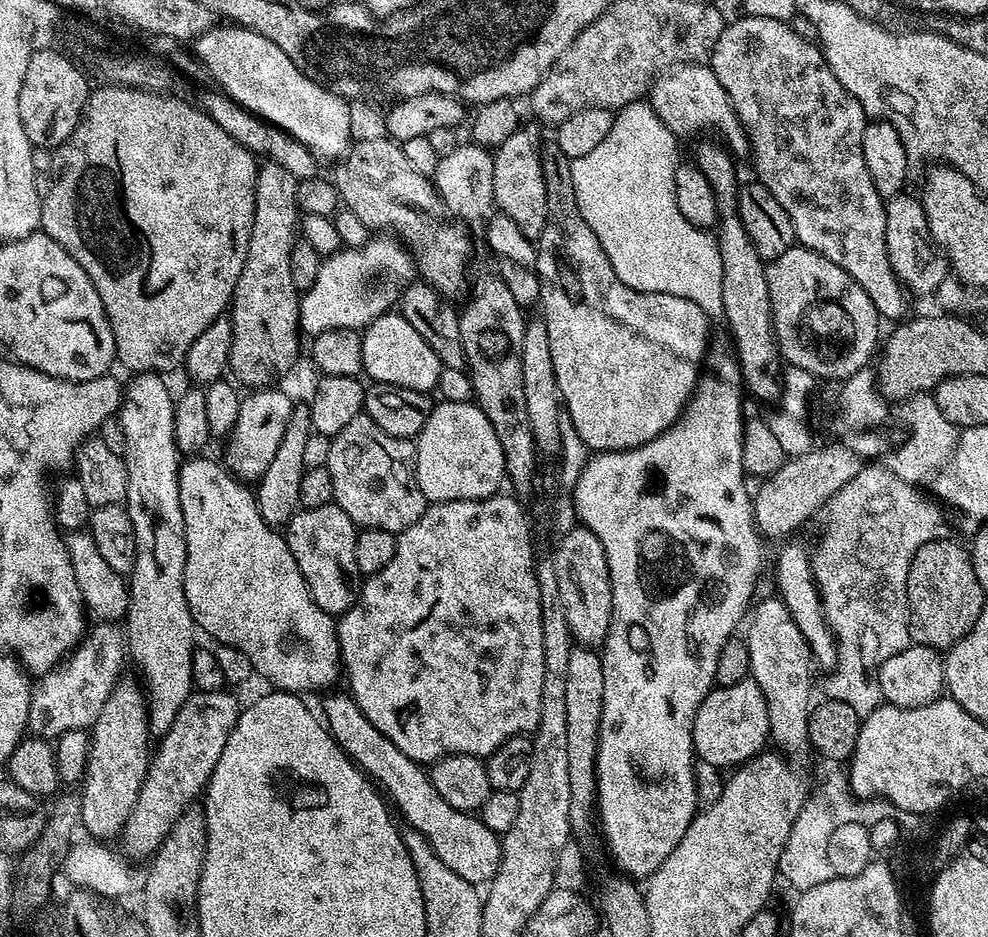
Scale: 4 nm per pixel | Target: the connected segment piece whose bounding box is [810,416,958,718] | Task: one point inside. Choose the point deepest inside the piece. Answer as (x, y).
(860, 564)

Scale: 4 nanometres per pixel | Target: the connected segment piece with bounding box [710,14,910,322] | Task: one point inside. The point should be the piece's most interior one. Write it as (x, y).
(805, 131)

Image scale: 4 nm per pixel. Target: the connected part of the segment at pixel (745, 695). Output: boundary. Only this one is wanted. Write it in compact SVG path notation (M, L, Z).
M751 678L734 682L734 686L713 687L702 702L692 727L692 746L695 755L699 759L701 756L706 763L713 764L716 768L728 768L727 770L756 759L765 751L769 740L766 698Z

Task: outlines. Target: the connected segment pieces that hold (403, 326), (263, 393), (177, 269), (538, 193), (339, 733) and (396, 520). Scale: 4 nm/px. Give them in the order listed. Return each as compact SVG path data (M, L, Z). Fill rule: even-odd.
M389 310L378 317L360 337L362 342L363 371L368 380L378 384L397 384L419 392L431 393L436 387L442 367L436 352L428 345L426 338L406 322L399 311Z
M269 386L263 390L252 390L241 399L237 420L226 436L228 449L222 455L223 463L229 472L241 482L259 482L262 474L266 474L266 466L274 459L274 453L282 444L282 434L286 434L286 422L294 407L284 392L275 392Z
M108 82L108 83L105 83L105 85L106 85L106 86L105 86L105 88L96 88L96 87L93 87L93 88L92 88L92 89L91 89L91 91L89 91L89 93L88 93L88 100L87 100L87 102L85 102L85 103L84 103L84 115L83 115L83 116L81 116L81 117L80 117L80 124L79 124L79 125L78 125L78 127L77 127L77 128L76 128L76 129L75 129L75 130L73 130L73 132L72 132L72 137L71 137L71 138L69 138L69 139L68 139L68 140L67 140L67 141L66 141L66 142L65 142L65 144L61 144L61 145L60 145L60 147L59 147L59 148L57 148L57 149L55 149L55 152L54 152L54 155L53 155L53 156L56 156L56 157L54 157L54 158L53 158L53 160L52 160L52 168L53 168L53 170L54 170L54 171L56 171L56 177L54 177L54 178L53 178L53 180L52 180L52 185L50 185L50 186L49 186L49 188L48 188L48 189L46 189L46 190L45 190L45 189L43 189L43 192L42 192L42 199L41 199L41 202L40 202L40 228L41 228L41 229L42 229L42 231L43 231L43 233L44 233L44 235L45 235L45 236L49 236L49 237L50 237L50 238L51 238L51 239L52 239L52 240L53 240L53 241L54 241L54 242L58 242L58 246L62 246L62 247L63 247L63 248L64 248L64 249L65 249L65 250L66 250L66 254L70 254L70 258L74 258L74 262L78 262L78 266L82 266L82 270L86 270L86 274L87 274L87 275L88 275L88 277L89 277L89 278L90 278L90 282L91 282L91 283L92 283L92 285L93 285L93 286L94 286L94 290L98 290L98 298L102 298L102 306L103 306L103 307L104 307L104 313L106 313L106 315L107 315L107 316L108 316L108 321L109 321L109 322L110 322L110 326L111 326L111 327L112 327L112 333L113 333L113 334L114 334L114 338L115 338L115 339L116 339L116 354L115 354L115 359L116 359L116 360L117 360L117 361L119 361L119 363L120 363L120 360L121 360L121 362L122 362L122 363L124 363L124 364L125 364L125 366L126 366L126 367L128 367L128 368L132 368L132 369L131 369L131 371L132 371L132 372L133 372L133 373L137 373L137 372L155 372L155 373L157 373L157 374L164 374L164 373L167 373L167 371L166 371L166 370L167 370L167 368L172 368L172 367L174 367L174 366L175 366L175 364L180 364L180 365L183 365L183 364L184 364L184 363L185 363L185 360L186 360L186 357L187 357L187 354L188 354L188 351L189 351L189 350L190 350L190 346L191 346L191 345L192 345L192 343L194 343L194 341L195 341L195 340L196 340L196 339L197 339L197 338L198 338L198 334L202 334L202 330L206 330L206 329L207 329L207 328L208 328L208 327L209 327L209 326L211 326L211 325L212 325L212 323L213 323L213 322L214 322L214 321L215 321L215 320L219 320L219 319L221 319L221 317L223 317L223 316L224 316L224 315L225 315L225 312L226 312L226 309L227 309L227 308L228 308L228 307L229 307L229 305L231 305L231 302L232 302L232 295L233 295L233 294L234 294L234 290L235 290L235 289L236 289L236 287L237 287L237 286L238 286L238 278L239 278L239 277L240 277L240 275L241 275L241 274L242 274L242 266L243 266L243 265L244 265L244 263L245 263L245 262L246 262L246 250L247 250L247 249L248 249L248 247L249 247L249 246L250 246L250 230L251 230L251 229L252 229L252 223L253 223L253 222L254 222L254 194L255 194L255 193L256 193L256 169L257 169L257 167L258 167L258 160L257 160L257 157L255 157L255 156L253 156L253 155L252 155L252 153L251 153L251 152L249 152L249 151L248 151L248 149L247 149L247 148L244 148L244 147L243 147L243 146L242 146L242 145L240 145L240 143L239 143L239 142L238 142L238 141L236 141L236 140L235 140L235 139L234 139L234 138L230 138L230 134L226 134L226 130L222 130L222 126L218 126L218 122L214 122L214 118L210 118L210 117L209 117L209 116L208 116L208 114L207 114L207 112L205 112L205 111L204 111L204 109L203 109L203 107L200 107L200 106L197 106L197 105L196 105L196 108L195 108L195 106L194 106L194 105L192 105L192 104L187 104L187 102L186 102L186 101L184 101L184 100L179 100L179 98L178 98L178 97L176 97L176 96L168 96L168 95L172 95L172 94L165 94L165 93L164 93L164 92L163 92L163 91L160 91L160 90L153 90L153 89L151 89L151 88L130 88L130 87L128 87L128 85L126 85L126 84L117 84L117 83L115 83L115 82Z
M520 126L516 132L510 134L493 155L493 198L499 211L514 218L518 230L530 238L539 237L540 231L546 222L546 182L542 174L542 162L540 161L541 129L525 128Z
M329 691L325 695L329 696L324 700L322 720L337 744L373 781L378 782L379 787L387 794L387 797L390 800L392 798L400 807L401 814L408 819L408 826L413 831L421 832L428 839L434 854L438 854L438 858L442 858L442 862L446 862L446 866L450 866L450 870L454 870L454 874L458 874L458 878L466 878L466 882L477 886L487 885L498 874L498 866L502 858L501 837L494 830L490 830L490 826L483 824L479 815L459 812L457 808L450 806L450 802L446 802L440 797L438 790L434 790L431 775L416 761L406 754L402 754L402 750L398 750L398 746L394 746L394 742L390 742L390 738L386 738L386 734L377 730L374 722L370 722L370 718L366 718L366 714L362 714L362 710L347 691L336 691Z
M355 416L337 436L331 437L327 468L334 481L334 503L350 514L357 529L377 528L405 532L428 508L416 481L416 445L412 440L386 434L369 416Z

